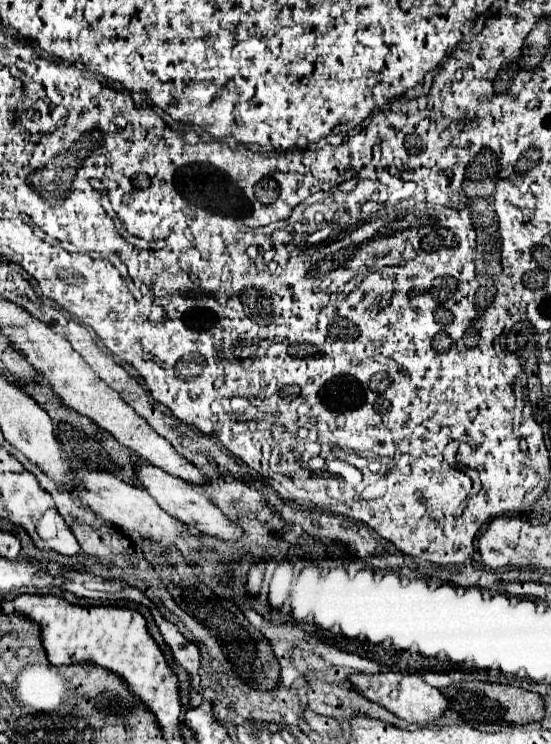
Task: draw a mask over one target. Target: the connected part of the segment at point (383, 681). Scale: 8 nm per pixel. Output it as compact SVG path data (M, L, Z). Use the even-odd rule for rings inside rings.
M379 671L379 673L351 673L349 675L351 687L369 699L371 703L377 703L397 715L399 719L407 723L429 723L447 711L447 699L439 693L439 689L427 685L419 675L407 675L407 673L393 673L393 671Z

